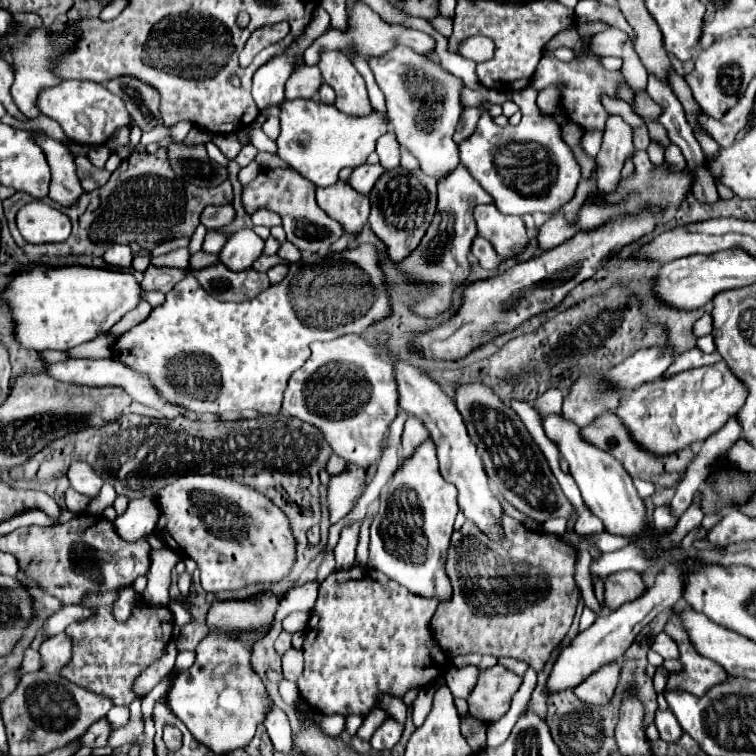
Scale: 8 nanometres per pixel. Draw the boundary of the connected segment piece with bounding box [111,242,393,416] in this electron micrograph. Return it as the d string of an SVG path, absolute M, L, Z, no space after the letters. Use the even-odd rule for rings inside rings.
M365 242L341 252L301 256L301 260L289 264L285 280L271 284L251 302L231 304L213 300L213 296L193 280L193 274L187 272L185 278L167 292L163 306L153 308L141 324L117 338L111 348L111 358L127 368L147 374L149 382L165 402L189 412L221 416L225 412L255 410L259 414L275 414L281 410L289 376L309 358L311 342L335 340L345 334L363 334L369 326L391 314L391 298L385 274L379 268L377 248Z

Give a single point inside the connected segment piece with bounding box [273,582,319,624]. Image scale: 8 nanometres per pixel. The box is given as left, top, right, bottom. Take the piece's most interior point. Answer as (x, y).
(303, 597)

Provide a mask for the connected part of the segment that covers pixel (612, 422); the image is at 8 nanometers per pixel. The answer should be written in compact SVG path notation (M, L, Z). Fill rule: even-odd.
M603 412L603 414L597 416L589 426L581 428L581 436L585 436L585 438L589 440L589 444L597 444L597 448L601 448L601 450L609 452L611 456L615 456L615 458L623 464L623 468L625 468L633 478L647 480L647 482L651 482L651 484L655 484L655 486L659 486L659 488L675 488L675 486L681 482L681 478L685 476L687 466L689 466L689 464L693 462L693 458L695 458L695 454L693 454L691 448L685 448L685 450L681 450L679 454L671 454L671 456L663 456L663 458L643 452L641 448L637 448L637 446L631 442L631 438L629 438L627 430L621 426L619 418L613 416L613 414L609 414L609 412ZM669 474L677 474L677 480L671 480Z

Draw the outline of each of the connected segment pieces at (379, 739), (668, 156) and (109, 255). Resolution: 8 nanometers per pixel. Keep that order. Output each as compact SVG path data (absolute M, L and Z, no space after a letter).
M387 718L387 720L375 730L375 734L373 734L371 740L369 740L371 746L373 746L373 750L377 750L377 752L391 750L391 748L399 742L399 738L401 738L401 734L403 734L403 728L405 728L405 724L393 720L393 718Z
M669 144L665 150L665 162L671 170L685 170L685 158L681 154L681 148L675 144Z
M113 244L103 258L111 264L111 266L119 266L119 268L131 268L131 260L133 260L133 250L129 248L129 244Z

